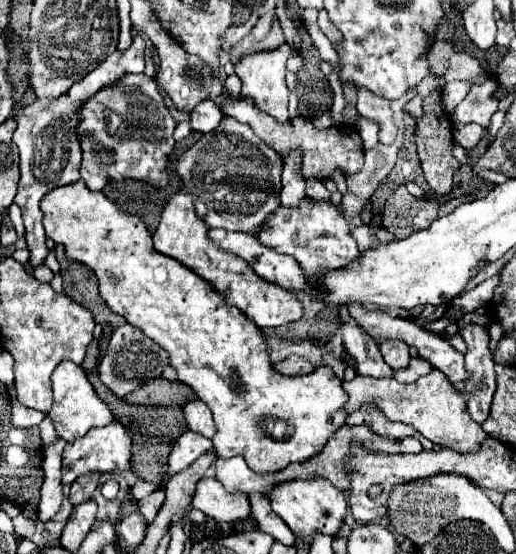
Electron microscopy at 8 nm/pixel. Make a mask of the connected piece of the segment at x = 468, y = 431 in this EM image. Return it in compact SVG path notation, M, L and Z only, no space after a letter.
M433 369L429 375L421 377L417 383L411 385L403 385L395 379L355 375L355 379L343 381L343 387L349 395L345 403L347 415L359 411L363 405L375 405L389 421L401 421L405 425L411 425L417 433L421 433L439 447L449 447L461 453L473 453L477 451L477 447L481 447L481 441L489 437L483 427L479 423L473 423L473 419L469 417L463 393L459 393L437 369Z

